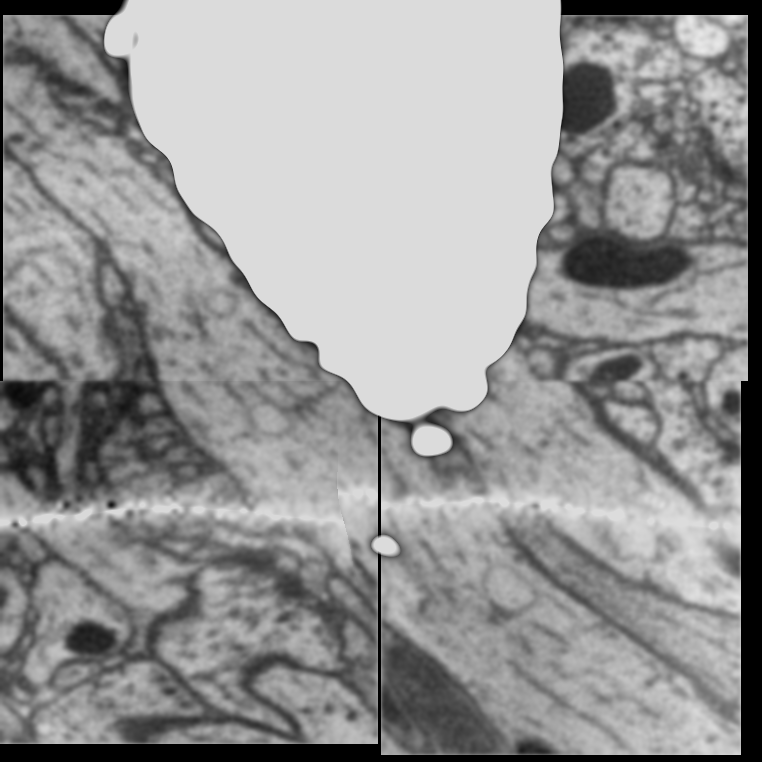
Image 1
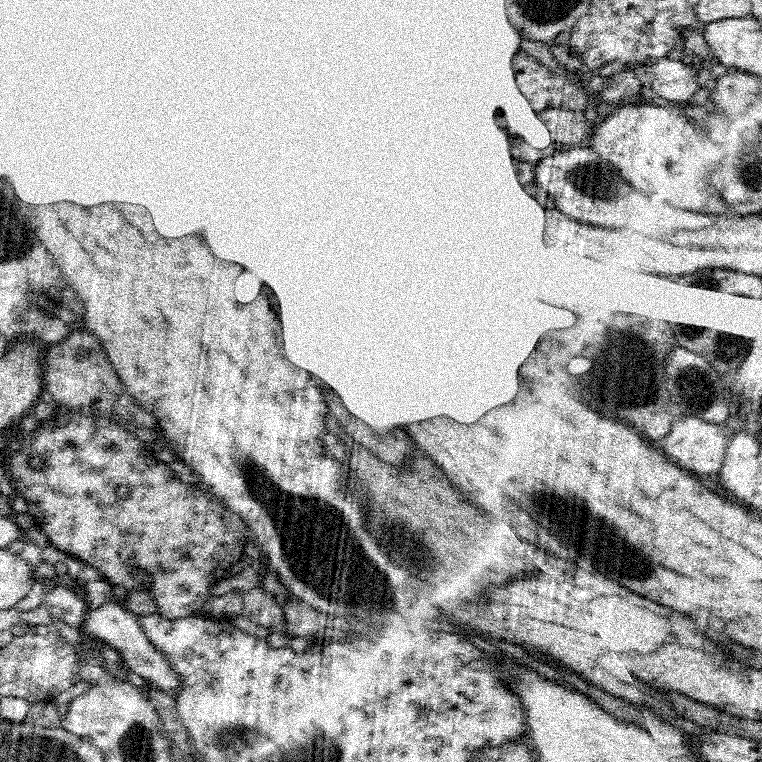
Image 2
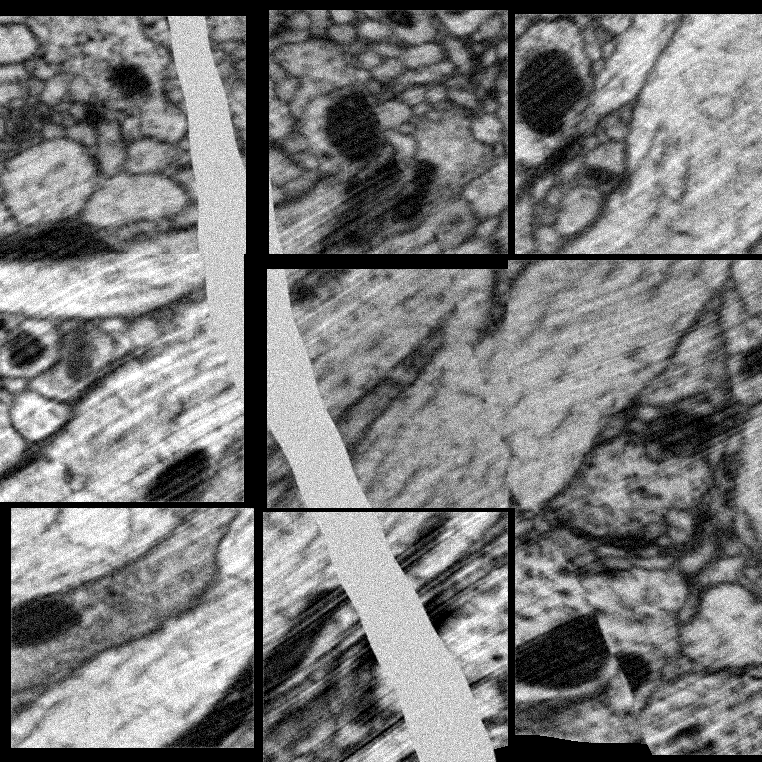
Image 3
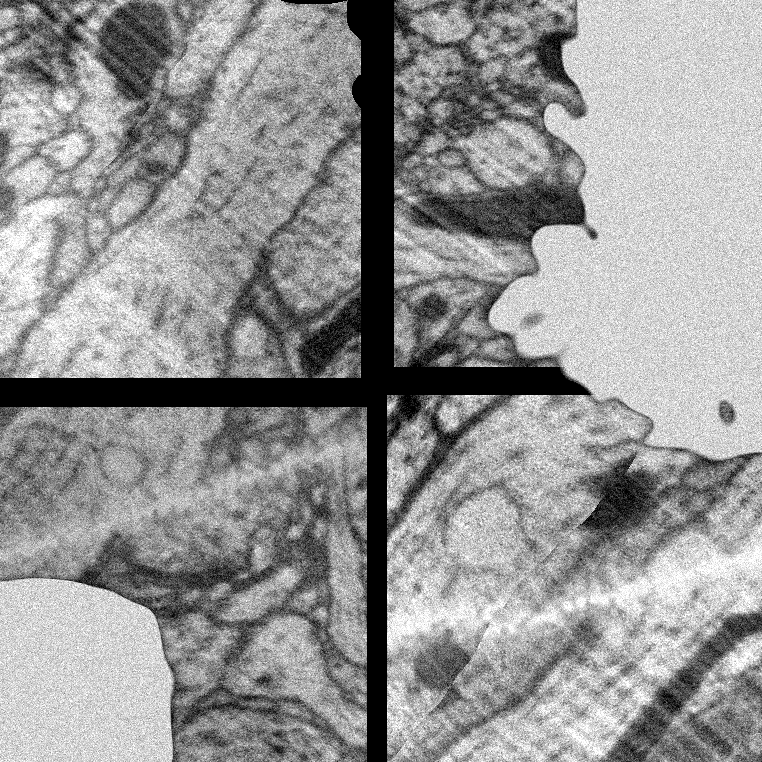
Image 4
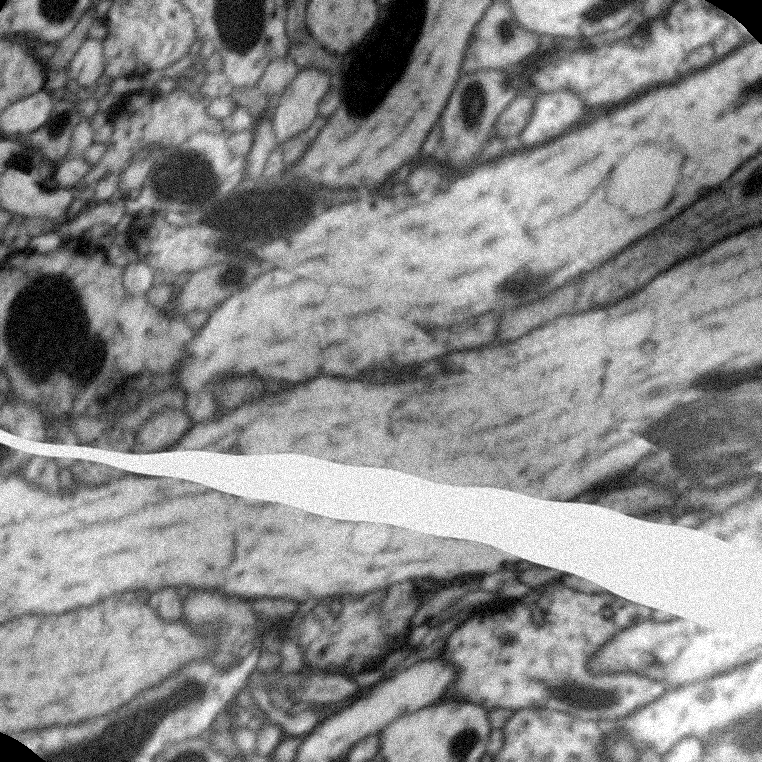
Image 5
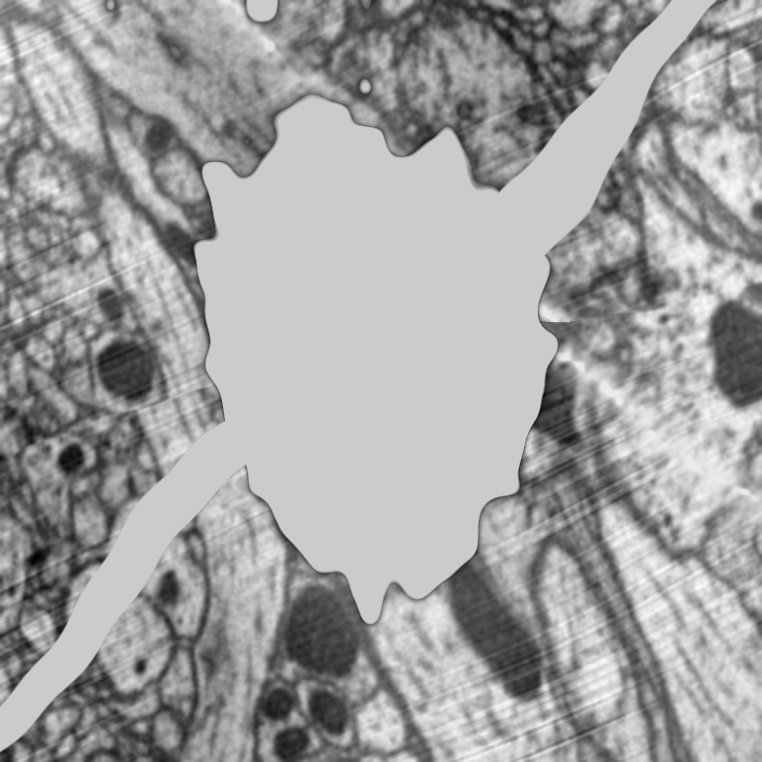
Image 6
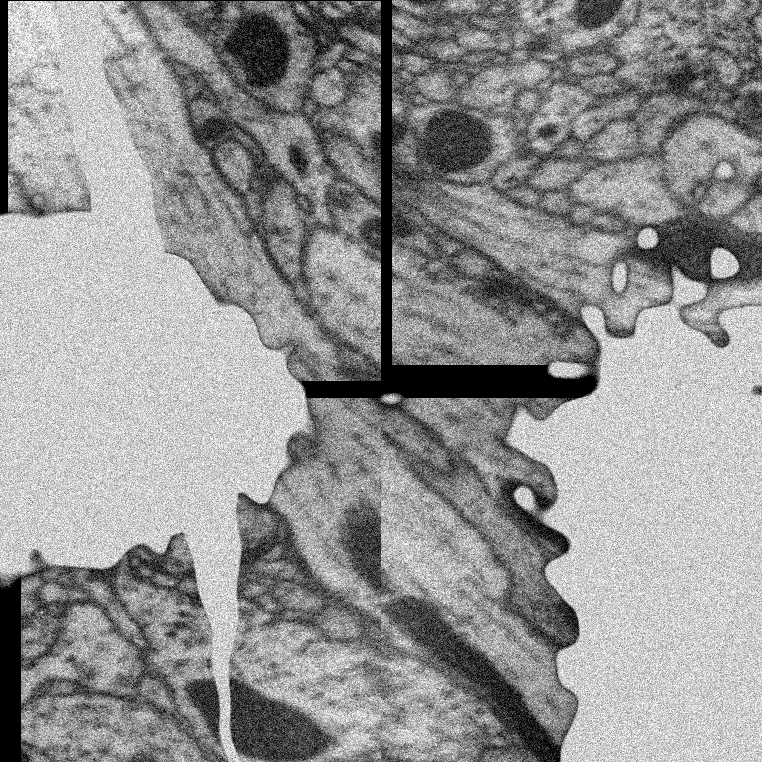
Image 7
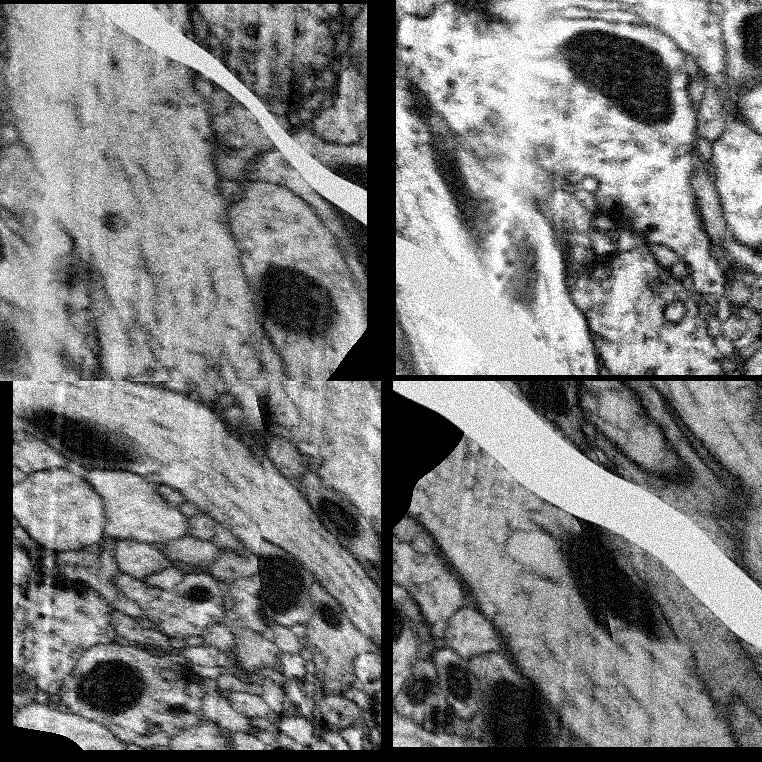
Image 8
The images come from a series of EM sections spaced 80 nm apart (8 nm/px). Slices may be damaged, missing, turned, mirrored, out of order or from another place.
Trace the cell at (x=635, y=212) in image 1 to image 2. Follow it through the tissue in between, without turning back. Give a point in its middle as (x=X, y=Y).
(x=650, y=147)

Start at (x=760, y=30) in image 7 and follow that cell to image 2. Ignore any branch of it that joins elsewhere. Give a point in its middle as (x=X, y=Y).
(x=742, y=43)

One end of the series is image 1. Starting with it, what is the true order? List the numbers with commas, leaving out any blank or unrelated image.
1, 5, 4, 3, 7, 8, 6, 2

